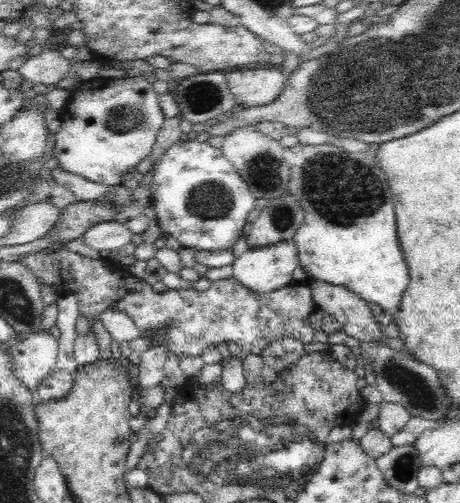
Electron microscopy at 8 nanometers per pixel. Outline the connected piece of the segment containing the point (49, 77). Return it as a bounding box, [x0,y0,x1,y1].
[17,49,72,85]

